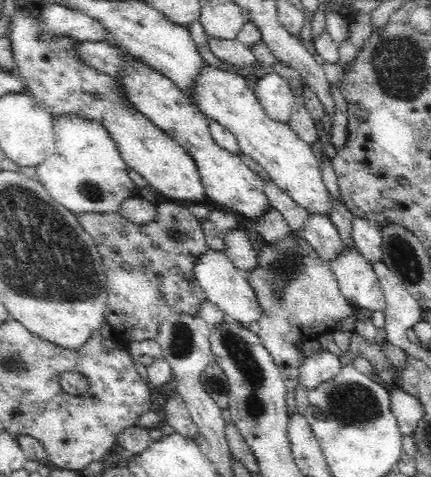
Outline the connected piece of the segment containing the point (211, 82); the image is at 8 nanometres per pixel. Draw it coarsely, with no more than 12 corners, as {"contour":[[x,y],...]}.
{"contour":[[211,67],[197,105],[309,216],[335,200],[320,157],[267,116],[246,77]]}

